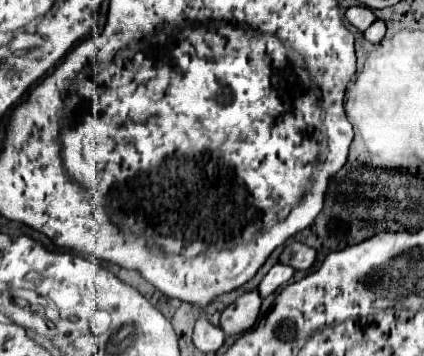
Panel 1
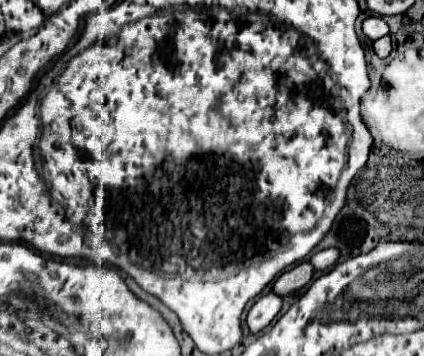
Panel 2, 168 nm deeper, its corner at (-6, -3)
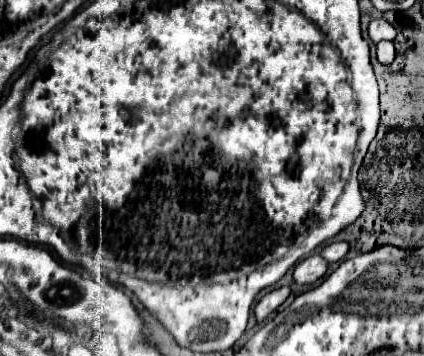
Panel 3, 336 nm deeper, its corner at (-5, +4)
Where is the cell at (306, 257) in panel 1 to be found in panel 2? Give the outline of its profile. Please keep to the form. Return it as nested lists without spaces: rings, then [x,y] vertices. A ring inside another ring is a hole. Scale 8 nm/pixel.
[[[323,249],[311,257],[311,263],[315,269],[329,269],[337,263],[337,259],[339,259],[339,249]]]

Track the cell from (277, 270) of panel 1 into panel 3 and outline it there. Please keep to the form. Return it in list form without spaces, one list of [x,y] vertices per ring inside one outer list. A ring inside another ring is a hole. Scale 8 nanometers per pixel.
[[[312,254],[308,258],[304,258],[300,264],[296,264],[294,268],[294,282],[296,284],[314,284],[320,276],[324,276],[324,272],[328,270],[328,264],[320,258],[320,254]]]

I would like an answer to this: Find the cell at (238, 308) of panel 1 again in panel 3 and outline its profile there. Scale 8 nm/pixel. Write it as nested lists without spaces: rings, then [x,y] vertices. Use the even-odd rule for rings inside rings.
[[[288,286],[266,292],[266,294],[260,298],[260,302],[256,304],[256,308],[254,308],[256,322],[262,324],[262,322],[264,322],[264,320],[266,320],[266,318],[288,298],[288,294],[290,294],[290,288],[288,288]]]

